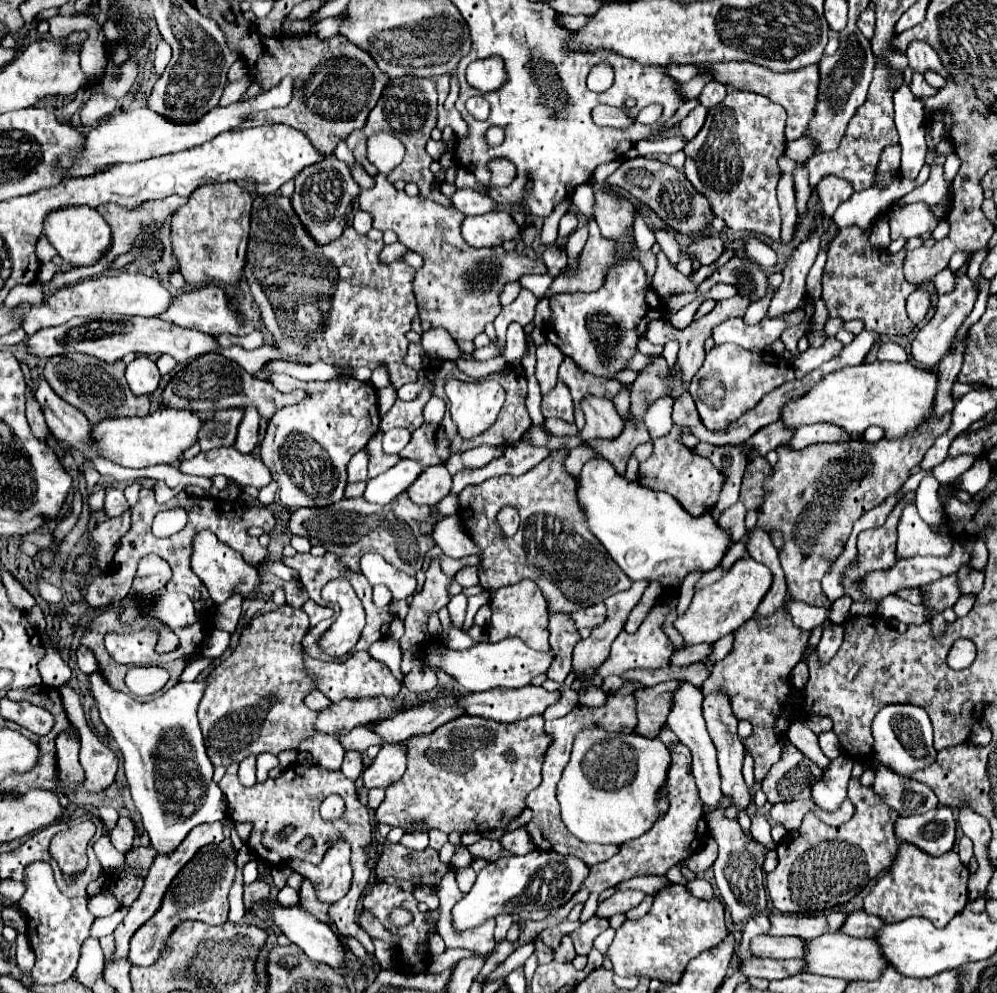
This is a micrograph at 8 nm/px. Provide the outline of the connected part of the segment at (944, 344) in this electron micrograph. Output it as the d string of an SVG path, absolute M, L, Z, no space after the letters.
M956 272L954 274L956 274L956 285L954 285L954 289L952 289L950 293L938 297L938 307L936 307L934 317L930 319L928 325L924 325L924 327L916 333L916 339L912 341L912 357L916 359L918 365L922 365L922 367L926 367L926 369L936 367L936 365L940 363L940 359L948 353L950 343L952 343L958 327L960 327L962 321L970 315L970 311L972 311L972 307L974 307L974 303L976 303L976 297L978 297L978 291L974 289L974 283L968 279L966 274L957 275Z

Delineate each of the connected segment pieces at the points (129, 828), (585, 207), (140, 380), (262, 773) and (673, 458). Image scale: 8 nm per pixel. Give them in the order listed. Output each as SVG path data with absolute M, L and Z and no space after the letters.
M120 816L110 839L118 851L126 854L132 848L135 834L136 831L132 821L127 817Z
M588 183L576 187L576 191L572 193L572 203L580 211L584 227L586 227L586 223L594 219L594 215L592 215L592 203L594 203L594 199L592 199L592 189L588 187Z
M136 357L132 363L128 363L126 379L134 395L152 395L158 389L160 373L154 361L148 357Z
M260 753L258 755L258 771L256 771L258 781L264 781L268 777L268 771L274 769L274 767L278 767L278 763L280 761L278 761L276 755L272 755L272 753Z
M678 425L672 427L672 431L660 439L654 439L654 453L640 463L640 475L638 481L640 485L648 487L648 489L658 489L658 491L666 491L670 495L674 495L688 513L692 515L704 515L708 513L720 495L720 487L724 483L724 475L720 471L716 471L716 467L712 467L712 463L708 463L708 459L700 457L700 455L692 455L692 451L688 451L688 447L682 447L682 443L678 441L682 429Z

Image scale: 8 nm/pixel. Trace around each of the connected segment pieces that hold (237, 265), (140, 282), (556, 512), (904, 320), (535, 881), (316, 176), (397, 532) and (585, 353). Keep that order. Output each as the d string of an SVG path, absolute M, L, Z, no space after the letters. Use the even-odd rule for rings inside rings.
M220 183L212 187L198 187L190 201L172 215L170 239L174 245L174 257L178 261L180 273L186 285L200 285L208 281L218 281L238 287L242 279L242 269L246 265L246 247L250 237L250 209L252 195L244 191L238 183Z
M118 273L112 277L88 279L76 285L66 285L56 293L48 295L42 305L30 305L30 311L22 319L22 329L32 335L40 329L62 325L74 317L90 317L96 313L104 315L140 315L140 317L154 317L160 311L168 309L172 303L172 293L162 287L158 279L152 279L142 273Z
M566 449L552 451L546 461L524 475L492 477L460 493L460 517L472 541L482 549L480 585L496 591L496 587L518 583L518 577L532 579L546 595L550 613L592 607L632 585L586 527L576 501L574 477L564 469L566 453ZM508 505L520 515L520 529L514 537L506 537L496 523L498 511Z
M852 225L840 229L836 239L830 243L822 275L822 299L832 319L862 319L866 331L888 337L906 337L916 329L906 315L906 297L916 289L916 285L908 283L902 273L906 249L890 253L888 249L874 247L870 243L870 231L872 225L866 231Z
M534 849L524 857L504 857L496 863L488 863L470 889L452 909L452 919L458 929L470 929L484 923L488 917L502 913L516 915L520 911L534 909L558 909L568 903L574 893L580 891L588 877L588 865L574 855L560 855L556 851Z
M332 155L300 171L300 175L296 175L294 181L296 181L296 191L290 201L292 201L292 209L298 215L302 227L308 231L308 235L318 245L336 241L342 235L344 227L348 225L346 217L354 211L356 199L360 195L360 187L350 175L350 167Z
M408 493L398 495L392 503L378 507L368 505L366 513L366 499L342 499L332 507L314 507L314 509L300 509L292 513L288 529L292 535L302 535L310 539L312 545L324 545L326 551L336 551L348 569L358 571L360 557L368 551L380 553L392 567L400 571L420 571L424 555L434 547L432 537L424 537L418 531L418 521L424 519L432 509L414 505L408 499Z
M634 241L616 243L616 249L626 255L626 261L612 267L608 281L600 291L560 293L548 297L552 317L542 327L546 341L556 343L556 347L560 347L560 351L570 357L584 373L602 379L614 379L618 371L624 371L630 359L636 355L636 345L640 339L644 339L650 321L664 317L662 299L654 289L648 287L640 263L628 257L632 245Z

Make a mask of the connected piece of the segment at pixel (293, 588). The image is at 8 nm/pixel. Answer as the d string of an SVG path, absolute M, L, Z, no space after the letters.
M290 581L283 584L286 603L294 608L301 608L309 599L306 589L300 581Z

